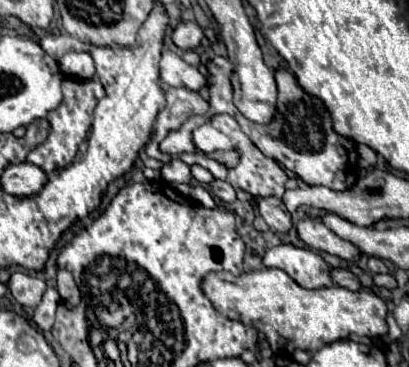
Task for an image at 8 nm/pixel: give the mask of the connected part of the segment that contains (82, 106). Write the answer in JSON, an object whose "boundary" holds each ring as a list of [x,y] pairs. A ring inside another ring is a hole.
{"boundary":[[[89,79],[85,83],[79,83],[79,85],[71,83],[71,87],[65,89],[65,97],[63,97],[63,103],[59,105],[59,109],[51,111],[47,115],[47,121],[51,125],[49,137],[27,155],[27,161],[33,163],[33,165],[37,165],[37,167],[41,167],[47,175],[51,175],[51,173],[55,173],[55,171],[65,169],[65,167],[71,165],[71,161],[77,155],[79,145],[87,139],[87,133],[91,129],[93,111],[98,101],[105,96],[104,87],[98,79]]]}

